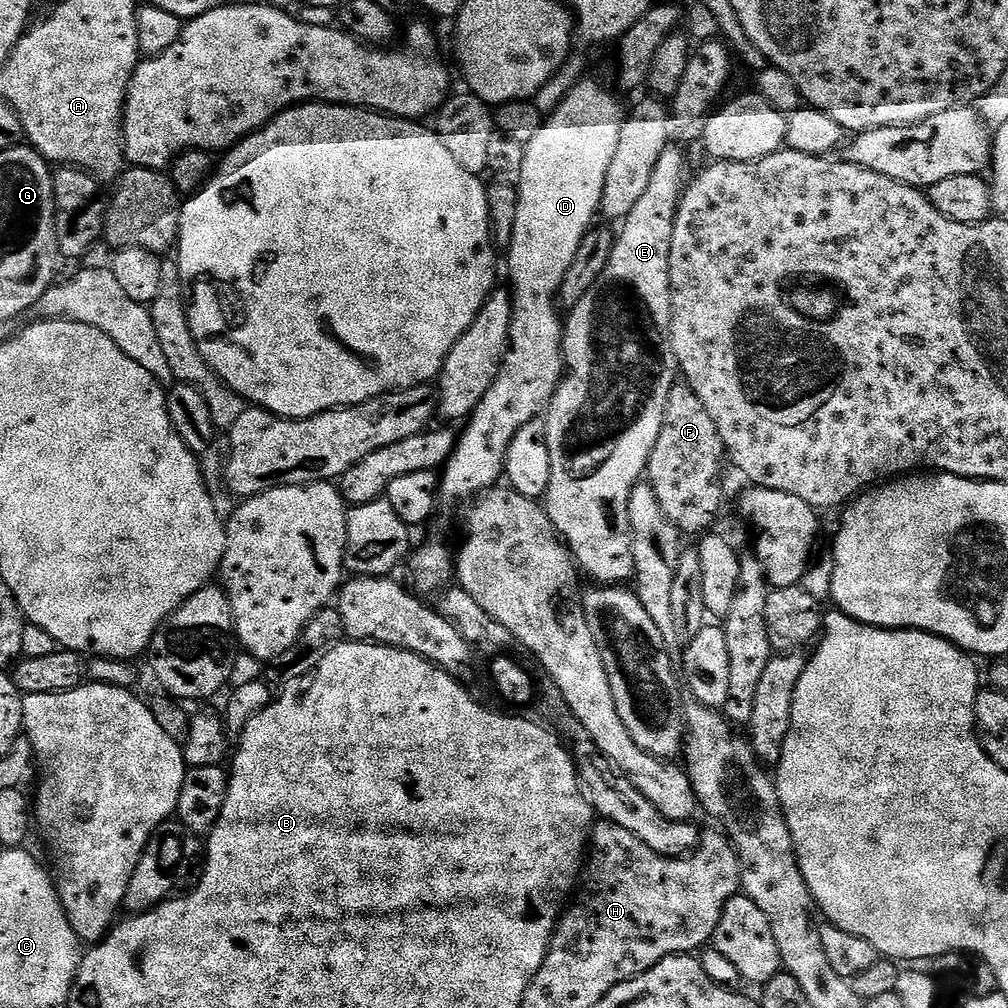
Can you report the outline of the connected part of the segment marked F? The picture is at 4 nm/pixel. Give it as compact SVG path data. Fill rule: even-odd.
M677 382L664 408L664 425L650 454L646 480L652 485L658 506L681 533L704 534L711 529L712 519L724 504L724 484L720 481L724 464L726 468L724 443L710 410L702 406L702 398L687 382Z

